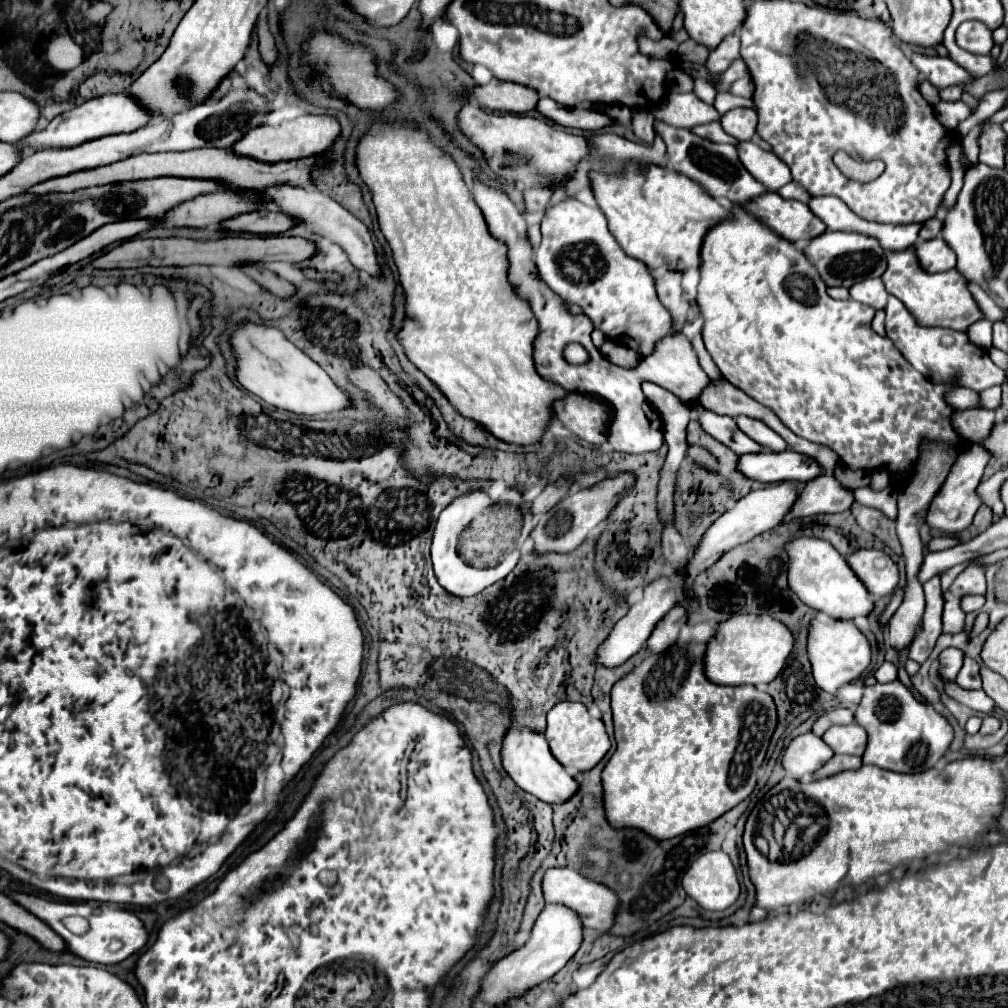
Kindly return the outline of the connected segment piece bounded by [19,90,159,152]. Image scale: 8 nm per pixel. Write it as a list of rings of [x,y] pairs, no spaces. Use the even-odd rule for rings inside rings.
[[[117,92],[117,94],[103,94],[97,98],[91,98],[87,102],[83,102],[81,106],[59,114],[57,118],[53,118],[49,122],[49,126],[41,132],[33,132],[29,136],[25,136],[19,144],[25,150],[43,150],[47,146],[53,148],[69,148],[75,144],[83,144],[85,140],[95,140],[107,134],[121,134],[121,132],[133,132],[137,128],[143,128],[145,124],[153,122],[159,114],[151,112],[149,108],[145,108],[143,104],[139,104],[137,96],[131,96],[131,92]]]

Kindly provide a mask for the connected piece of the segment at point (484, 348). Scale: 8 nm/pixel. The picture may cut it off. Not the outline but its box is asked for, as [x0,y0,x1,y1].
[357,124,565,446]

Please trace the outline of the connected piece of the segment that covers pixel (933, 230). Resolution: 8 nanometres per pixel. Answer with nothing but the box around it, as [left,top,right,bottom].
[919,216,943,240]

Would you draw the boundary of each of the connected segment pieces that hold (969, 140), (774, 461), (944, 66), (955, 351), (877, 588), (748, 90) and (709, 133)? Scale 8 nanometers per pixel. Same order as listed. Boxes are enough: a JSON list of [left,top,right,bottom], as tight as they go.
[[962,125,981,165],[737,450,823,482],[909,52,969,88],[885,296,1003,392],[849,550,897,598],[731,76,753,98],[693,120,737,144]]

